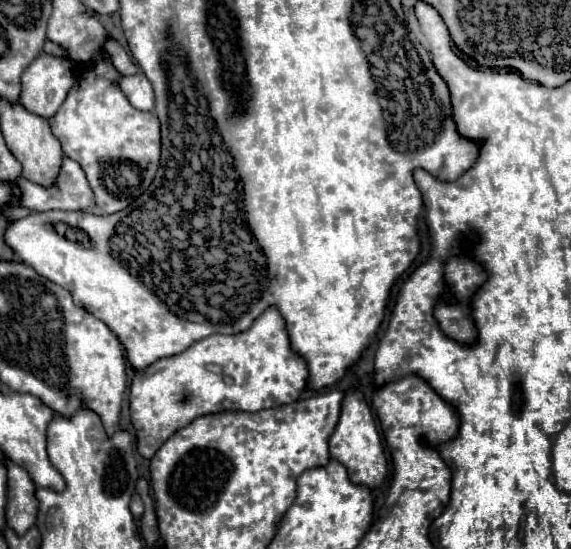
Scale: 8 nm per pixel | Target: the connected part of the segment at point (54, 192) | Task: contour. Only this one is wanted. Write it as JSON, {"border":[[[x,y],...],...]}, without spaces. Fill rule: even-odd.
{"border":[[[64,159],[56,187],[52,185],[44,189],[22,177],[20,189],[22,199],[16,205],[28,207],[32,211],[50,211],[50,209],[76,211],[86,209],[88,205],[92,205],[94,199],[82,167],[74,159]]]}

